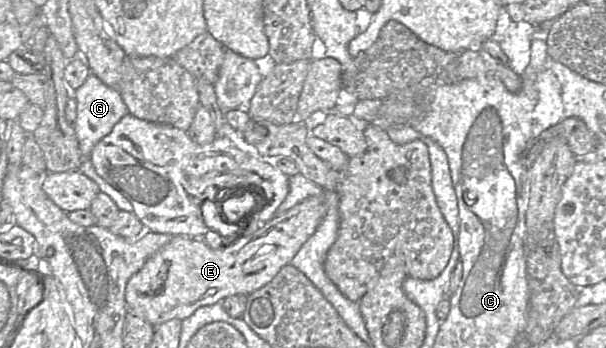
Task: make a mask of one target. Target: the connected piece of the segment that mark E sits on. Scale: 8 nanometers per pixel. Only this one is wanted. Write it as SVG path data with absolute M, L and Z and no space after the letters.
M323 192L321 195L304 199L282 214L276 214L253 234L240 237L222 249L210 248L203 239L174 236L128 280L125 289L128 309L140 310L143 317L156 327L174 318L184 320L198 308L213 305L228 296L248 295L270 282L277 272L288 264L325 215L326 199Z

